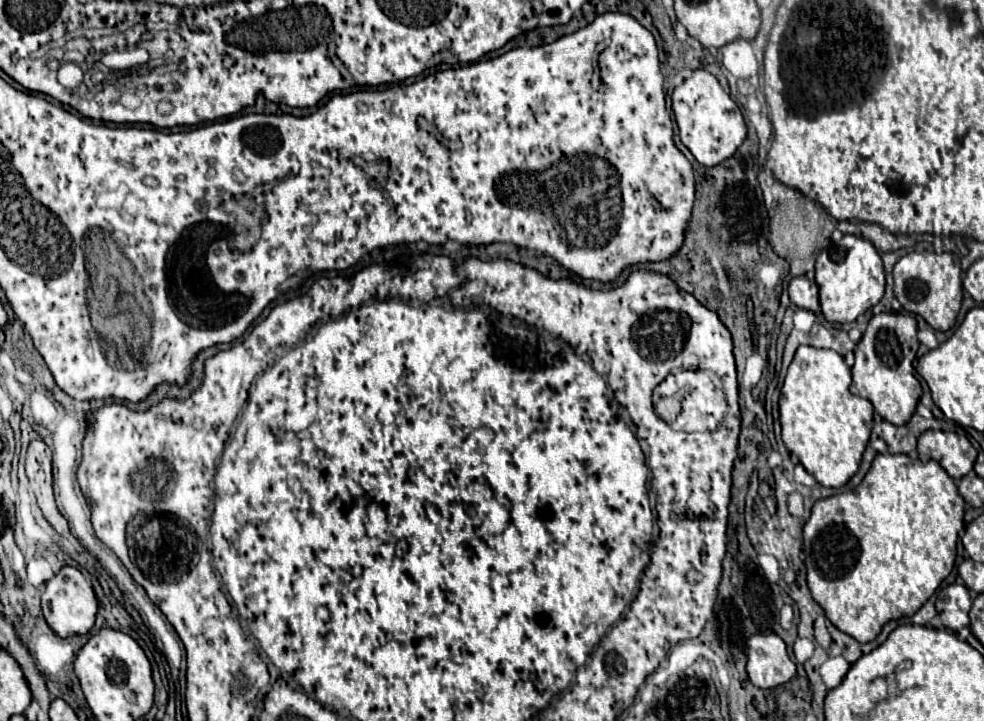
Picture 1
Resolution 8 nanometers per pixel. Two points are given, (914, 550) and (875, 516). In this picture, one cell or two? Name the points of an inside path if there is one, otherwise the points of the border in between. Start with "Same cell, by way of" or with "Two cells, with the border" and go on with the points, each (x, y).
Same cell, by way of (910, 544), (907, 530), (899, 530)

